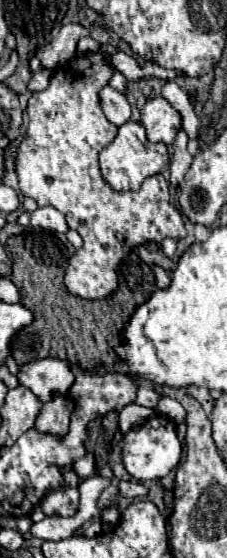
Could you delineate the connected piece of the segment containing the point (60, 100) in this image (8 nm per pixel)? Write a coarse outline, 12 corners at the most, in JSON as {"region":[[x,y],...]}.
{"region":[[105,43],[59,65],[27,103],[19,189],[83,247],[65,287],[117,291],[139,245],[187,237],[163,175],[113,191],[99,153]]}

